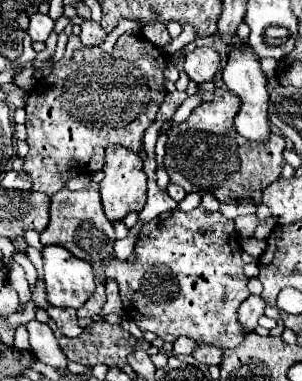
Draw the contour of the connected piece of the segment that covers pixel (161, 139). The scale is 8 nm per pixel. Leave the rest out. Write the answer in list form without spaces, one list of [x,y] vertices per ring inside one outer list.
[[[167,130],[163,131],[157,138],[155,146],[155,159],[158,167],[164,168],[163,156],[165,156],[165,145],[168,139]]]

